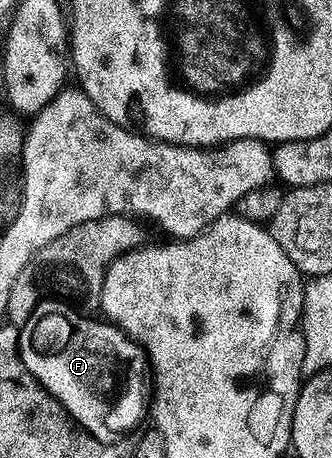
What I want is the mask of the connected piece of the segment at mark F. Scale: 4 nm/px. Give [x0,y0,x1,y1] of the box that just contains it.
[19,298,149,438]

